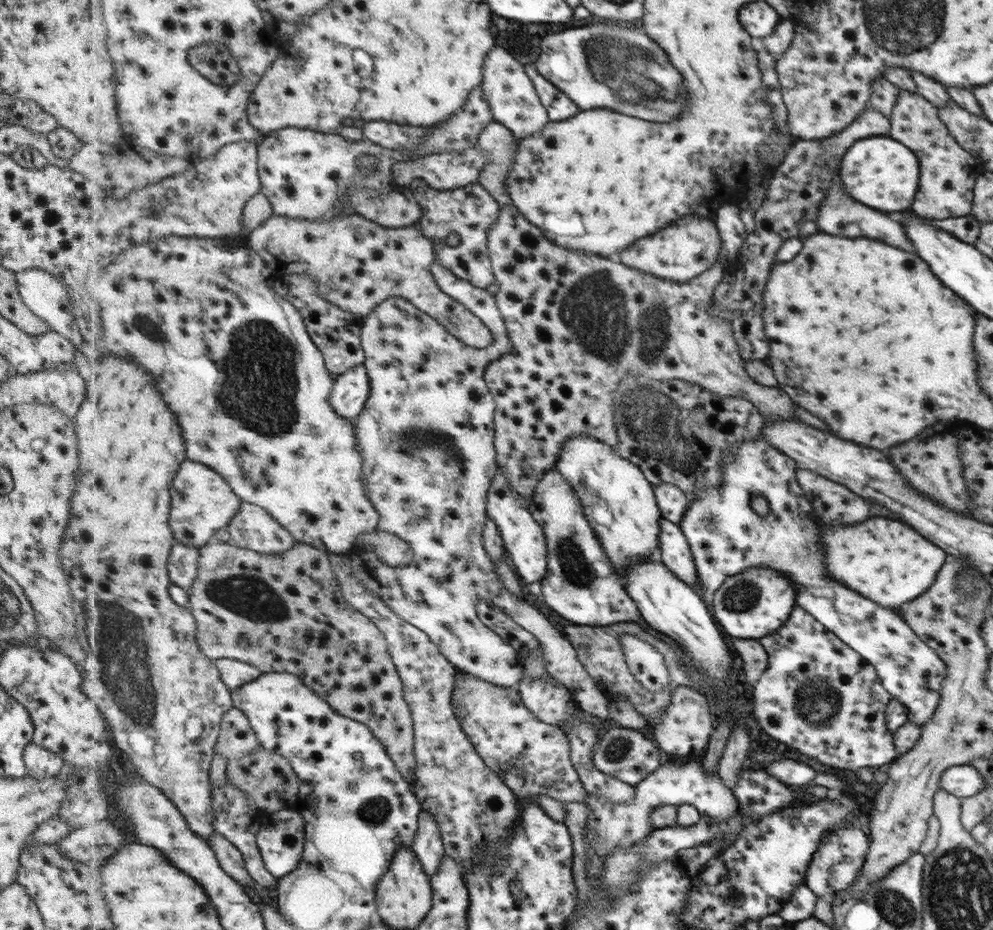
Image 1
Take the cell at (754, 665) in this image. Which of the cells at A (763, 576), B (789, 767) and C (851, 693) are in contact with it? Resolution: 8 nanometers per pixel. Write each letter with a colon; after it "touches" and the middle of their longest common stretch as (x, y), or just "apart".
A: touches (745, 638)
B: apart
C: touches (766, 661)

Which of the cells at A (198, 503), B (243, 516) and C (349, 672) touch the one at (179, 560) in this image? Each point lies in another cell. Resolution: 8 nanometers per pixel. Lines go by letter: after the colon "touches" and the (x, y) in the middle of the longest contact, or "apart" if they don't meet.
A: touches (188, 544)
B: apart
C: touches (198, 568)

